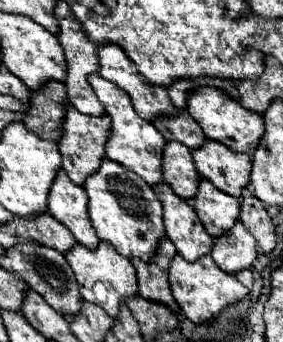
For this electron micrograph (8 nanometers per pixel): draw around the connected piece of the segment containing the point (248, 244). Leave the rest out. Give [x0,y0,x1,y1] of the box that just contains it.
[212,221,258,275]

